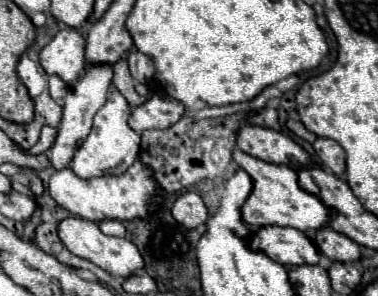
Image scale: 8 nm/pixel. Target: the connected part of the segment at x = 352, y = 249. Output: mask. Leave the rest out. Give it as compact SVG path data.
M323 226L321 230L317 230L315 242L321 254L325 254L333 262L359 262L361 246L351 238L331 230L329 226Z

